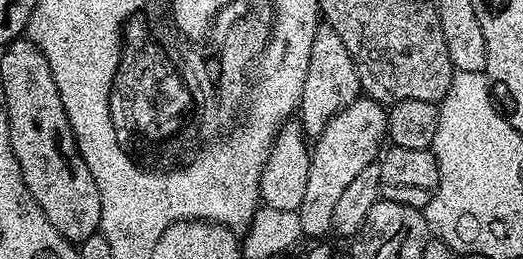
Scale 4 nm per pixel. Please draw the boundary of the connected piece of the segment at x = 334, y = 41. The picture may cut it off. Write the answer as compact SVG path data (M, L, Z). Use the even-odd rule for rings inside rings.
M319 25L316 37L312 37L312 57L308 65L308 73L304 77L304 89L298 102L297 118L307 136L317 137L319 133L352 101L363 94L360 77L356 73L356 65L348 53L344 41L340 41L340 33L327 25Z

